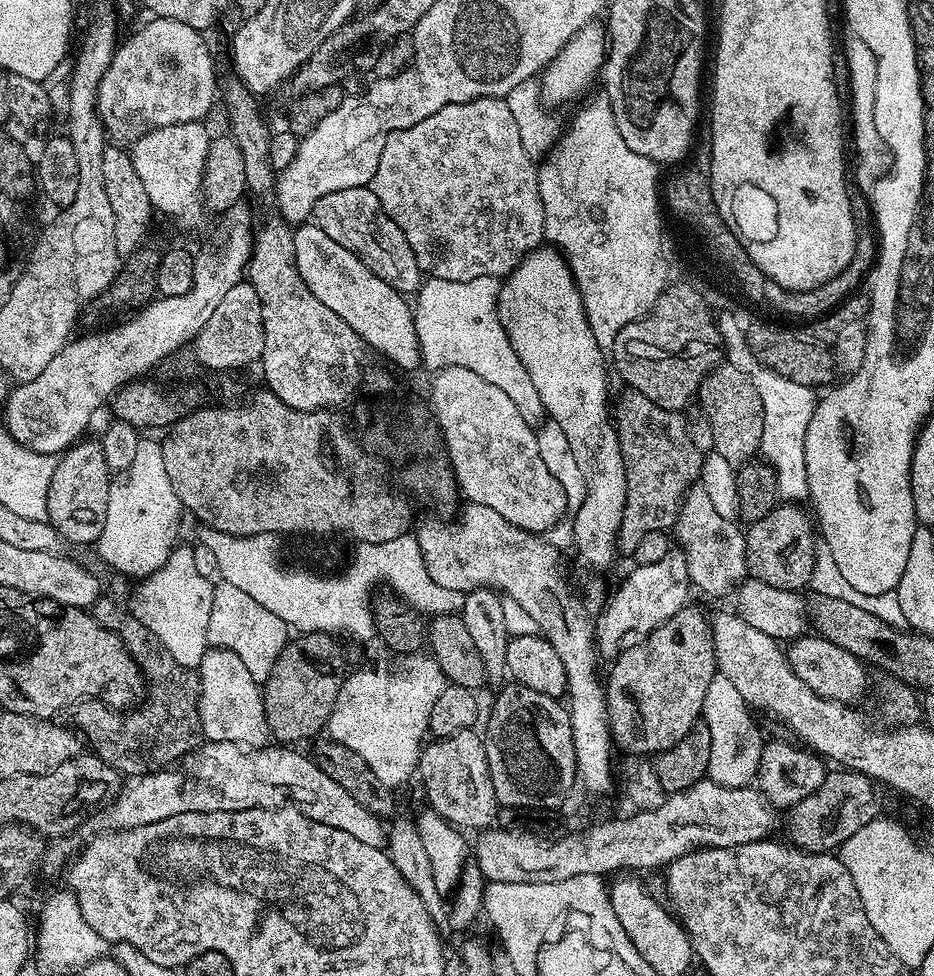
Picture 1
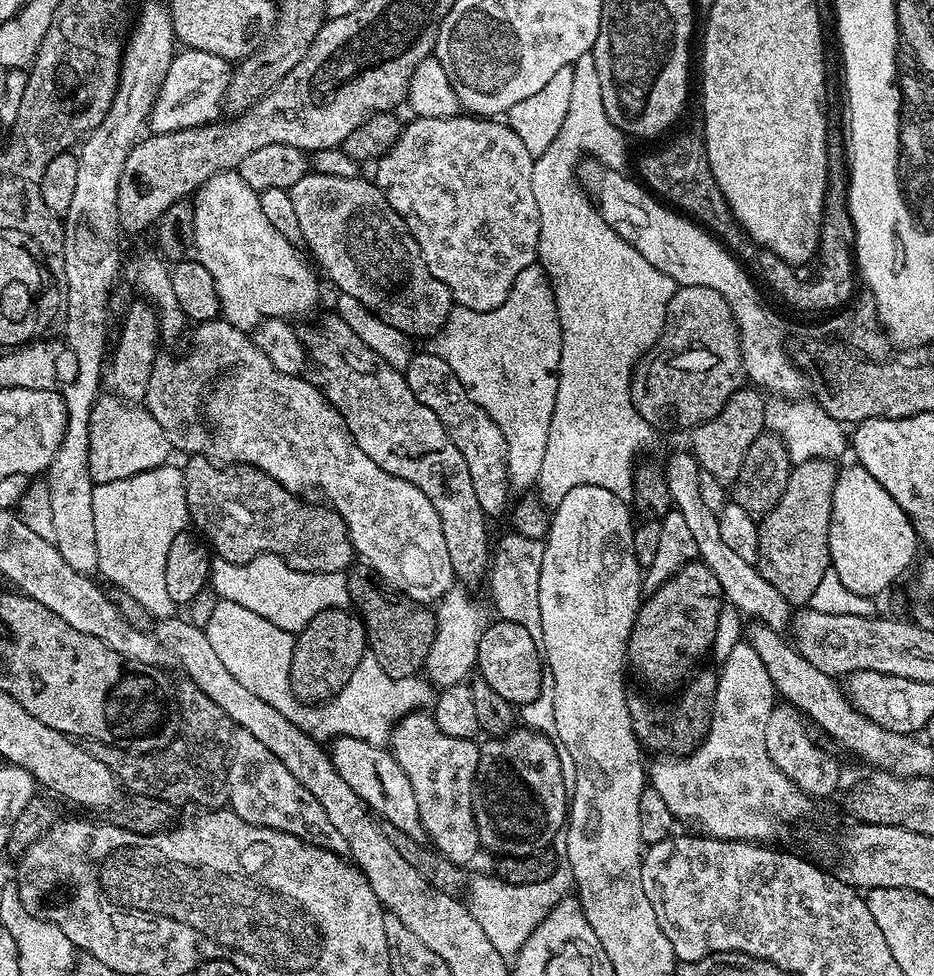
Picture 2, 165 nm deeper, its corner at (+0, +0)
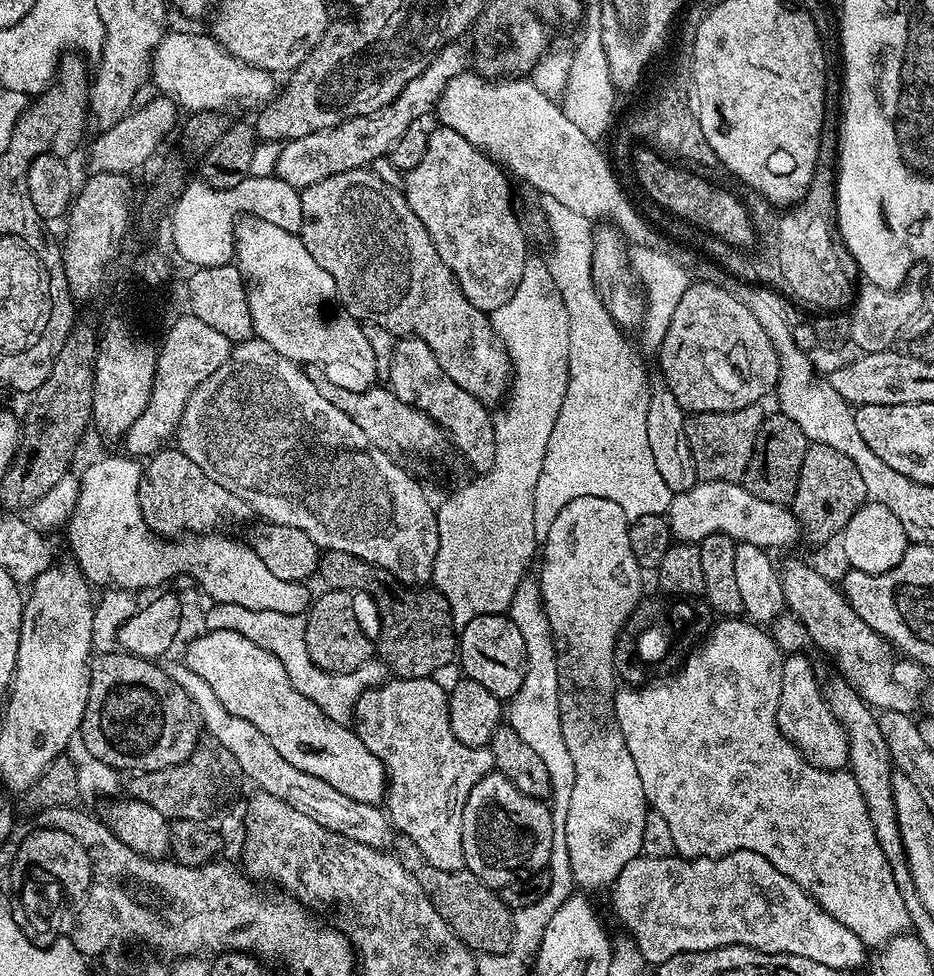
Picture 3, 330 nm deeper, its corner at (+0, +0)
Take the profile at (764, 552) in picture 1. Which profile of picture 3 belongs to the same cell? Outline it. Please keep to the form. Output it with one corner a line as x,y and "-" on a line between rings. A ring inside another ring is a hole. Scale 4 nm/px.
809,443
806,458
802,458
802,474
798,474
798,490
790,505
805,541
808,539
812,544
824,544
835,536
837,539
868,497
866,482
862,482
858,466
854,466
842,450

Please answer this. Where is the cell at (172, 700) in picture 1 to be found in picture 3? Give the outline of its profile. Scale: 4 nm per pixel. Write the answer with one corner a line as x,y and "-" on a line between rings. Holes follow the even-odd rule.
201,742
190,754
190,758
186,758
186,762
172,764
169,768
153,772
137,772
129,775
127,779
128,781
126,779
123,781
123,791
128,791
125,793
133,800
141,800
146,802
146,806
154,806
154,810
158,810
158,814
165,816
169,822
189,820
208,826
211,825
211,820
218,819
231,806
232,799
235,798
236,791
240,788
242,773
238,766
238,758
234,758
234,754
230,754
230,750
226,750
226,746
215,742

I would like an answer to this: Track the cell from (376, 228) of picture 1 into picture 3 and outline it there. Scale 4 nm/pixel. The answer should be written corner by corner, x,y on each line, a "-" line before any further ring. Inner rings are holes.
355,168
346,170
342,174
334,174
330,178
322,178
320,182
314,182
312,186
306,186
302,189
300,197
302,198
304,221
298,235
304,241
306,250
310,250
310,254
314,254
314,262
318,262
318,266
322,266
322,270
326,270
326,274
330,274
330,278
334,278
336,295
344,311
349,312
357,322
369,320
370,323
377,324
378,327
385,328
388,332
393,332
393,337
416,336
422,342
426,342
426,346
434,354
434,358
438,358
438,366
442,366
442,370
446,370
446,374
450,374
450,378
454,378
454,382
458,382
458,386
462,386
475,400
485,406
493,406
492,404
496,403
499,405
510,387
510,361
508,355
504,353
504,345
493,334
491,319
468,301
466,294
462,294
454,274
446,266
446,262
442,262
442,258
438,258
438,250
434,250
434,242
430,242
430,234
426,234
426,226
422,226
422,222
418,222
418,214
414,214
414,210
410,210
403,191
399,188
386,186
386,182
382,182
382,178
375,176
368,168

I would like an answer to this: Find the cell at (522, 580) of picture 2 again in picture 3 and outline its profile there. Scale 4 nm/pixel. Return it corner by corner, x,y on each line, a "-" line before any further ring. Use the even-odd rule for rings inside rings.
521,575
517,579
516,588
512,594
512,601
506,613
508,619
514,622
514,626
518,626
518,630
522,630
522,642
526,642
526,658
528,659
526,678
522,682
518,694
514,694
511,700
507,701
506,724
507,727
514,730
514,734
518,734
518,738
522,738
522,742
526,742
526,746
530,746
530,750
534,750
534,754
538,754
538,758
542,758
543,764
546,765
546,774
550,774
552,815
557,821
563,822
570,810
570,794
574,790
574,778
576,775
574,774
574,762
570,759
570,750
566,750
566,742
562,742
560,675
556,665
557,651
552,639
552,627
544,609
544,599
542,598
539,579
535,575
528,575

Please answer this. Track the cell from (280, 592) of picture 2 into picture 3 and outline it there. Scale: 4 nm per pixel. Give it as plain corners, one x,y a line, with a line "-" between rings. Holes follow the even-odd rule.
188,534
181,539
184,560
189,560
188,574
202,586
213,603
296,615
308,610
312,593
305,583
278,578
251,549
240,548
234,541
216,535
220,534

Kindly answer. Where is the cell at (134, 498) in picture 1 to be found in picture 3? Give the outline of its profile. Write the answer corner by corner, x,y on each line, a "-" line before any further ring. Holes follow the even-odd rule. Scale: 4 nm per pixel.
108,456
88,465
80,474
80,490
73,517
69,520
70,546
80,571
91,585
114,585
128,591
141,592
144,588
162,585
176,574
188,574
189,560
184,560
184,543
181,540
162,541
152,531
144,517
140,502
140,482
143,463
128,456

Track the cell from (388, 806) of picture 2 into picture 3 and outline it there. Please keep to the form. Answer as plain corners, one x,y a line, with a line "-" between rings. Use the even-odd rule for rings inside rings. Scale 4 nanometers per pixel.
205,631
203,635
189,646
187,666
218,694
218,702
222,702
230,714
246,718
250,726
256,726
290,766
298,766
298,770
322,778
322,782
334,786
334,790
346,794
346,798
374,805
385,799
384,763
366,750
351,727
334,722
317,704
310,702
310,698
298,694
278,658
237,632

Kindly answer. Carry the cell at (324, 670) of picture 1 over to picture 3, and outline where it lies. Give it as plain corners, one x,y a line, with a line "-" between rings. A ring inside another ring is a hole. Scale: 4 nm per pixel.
324,590
320,597
318,595
311,601
304,621
306,622
306,654
310,656
310,662
318,666
323,672
333,672
334,674
350,674
350,670
358,670
374,656
374,640
366,629
360,625
360,620
356,617
356,604
353,593
343,590

